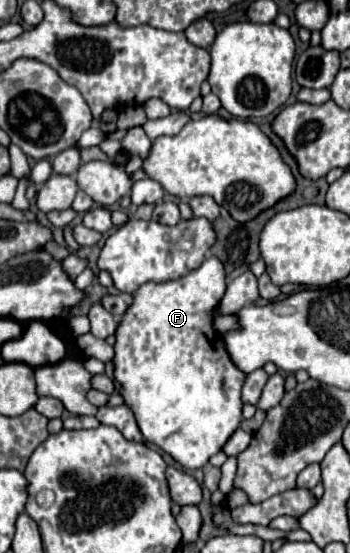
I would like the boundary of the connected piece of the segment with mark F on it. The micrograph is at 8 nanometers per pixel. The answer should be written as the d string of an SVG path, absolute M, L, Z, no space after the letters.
M215 256L205 258L205 262L203 262L197 270L191 270L187 276L183 276L183 278L179 278L179 280L161 282L161 284L149 282L149 284L139 286L139 288L133 292L133 302L129 304L125 316L121 318L121 322L119 322L117 330L115 330L115 346L113 346L113 348L115 348L115 358L113 358L115 372L113 372L113 374L115 374L115 380L119 382L119 386L121 386L121 396L123 396L125 404L129 404L129 408L133 408L133 416L135 416L135 420L137 420L137 424L139 424L139 430L143 432L145 440L147 440L147 442L153 442L153 444L159 446L159 448L163 448L167 454L171 454L171 456L173 456L183 468L187 468L187 470L195 470L195 468L205 466L205 464L209 462L209 458L223 448L223 444L227 442L227 438L229 438L229 436L239 428L239 424L241 424L241 408L243 408L241 388L243 388L243 382L245 382L245 376L247 376L247 374L233 364L233 360L231 360L231 356L229 356L229 352L227 352L227 348L225 348L223 338L221 338L221 336L215 332L215 328L213 328L215 308L219 306L221 296L225 294L225 288L227 288L227 282L225 282L223 264L221 264Z

